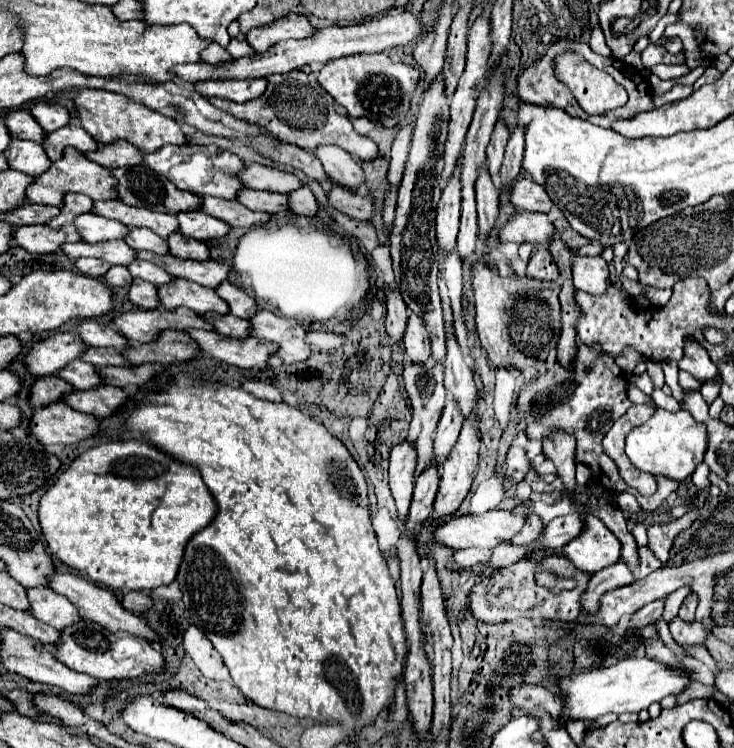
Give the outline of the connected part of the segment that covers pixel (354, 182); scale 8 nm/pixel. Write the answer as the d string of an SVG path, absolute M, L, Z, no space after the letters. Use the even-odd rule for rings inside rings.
M336 146L316 148L314 154L322 162L322 166L326 170L326 176L334 184L338 184L338 186L342 186L350 192L356 192L364 184L362 166L348 152L344 152L342 148L336 148Z

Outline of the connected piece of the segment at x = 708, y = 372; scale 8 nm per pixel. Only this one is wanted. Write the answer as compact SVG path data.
M686 338L686 342L684 342L684 356L678 362L678 366L680 366L680 370L690 372L700 382L712 380L718 374L718 368L710 360L708 352L696 340L692 340L692 338Z

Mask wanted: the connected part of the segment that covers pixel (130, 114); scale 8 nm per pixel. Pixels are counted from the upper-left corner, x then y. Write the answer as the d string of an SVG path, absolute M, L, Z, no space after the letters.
M82 88L78 92L78 96L74 98L74 106L76 106L78 120L80 120L82 128L98 144L108 144L108 142L122 138L122 140L134 144L140 152L148 154L148 152L154 152L156 148L160 148L164 144L184 144L186 142L186 136L174 118L168 118L156 110L150 110L144 104L128 102L128 98L124 98L120 94L112 94L106 90Z

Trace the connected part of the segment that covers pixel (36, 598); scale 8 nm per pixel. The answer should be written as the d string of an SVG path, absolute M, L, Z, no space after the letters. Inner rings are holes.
M26 588L26 594L30 602L28 612L56 630L62 630L68 624L80 620L74 604L50 588Z

